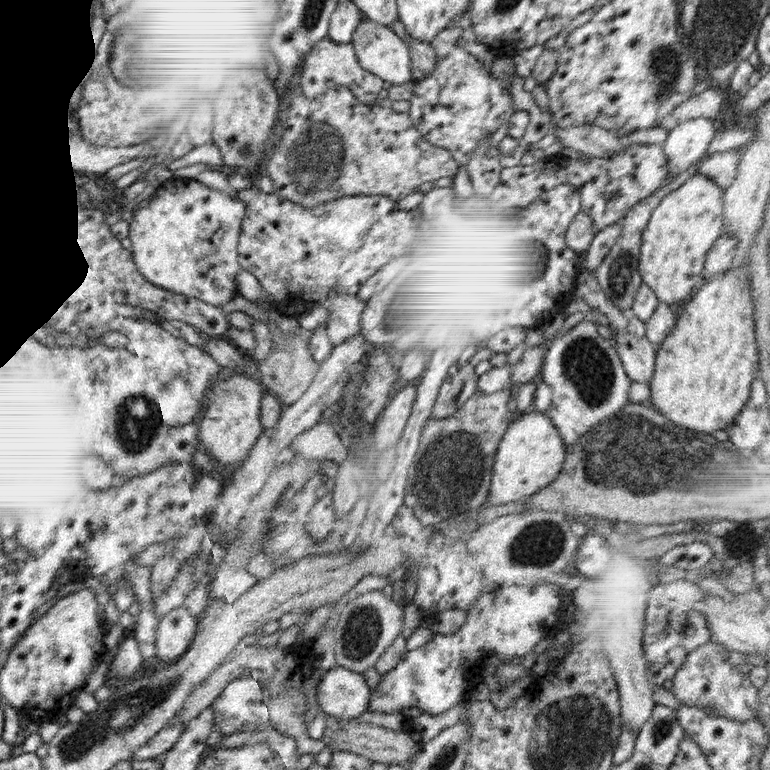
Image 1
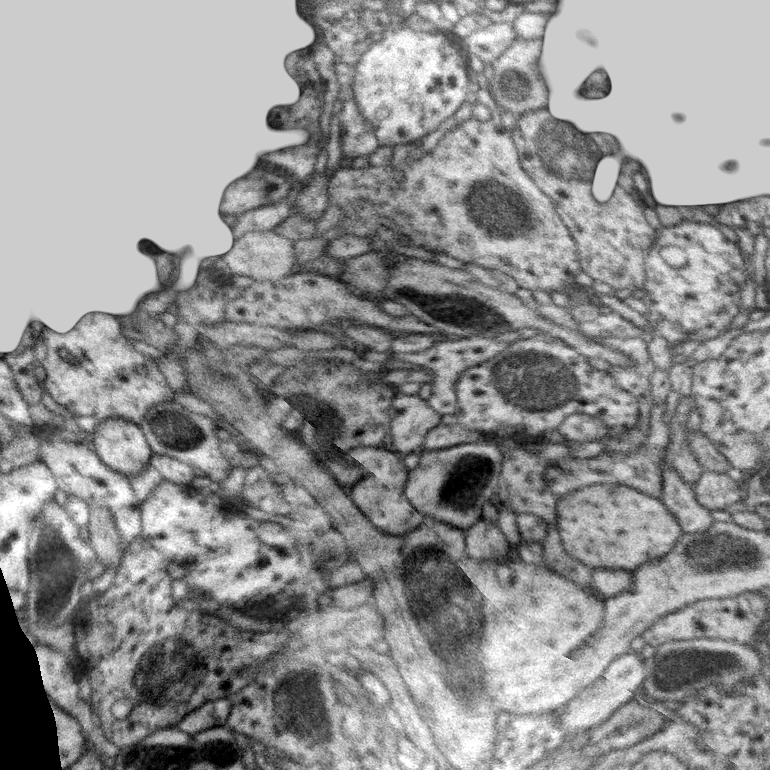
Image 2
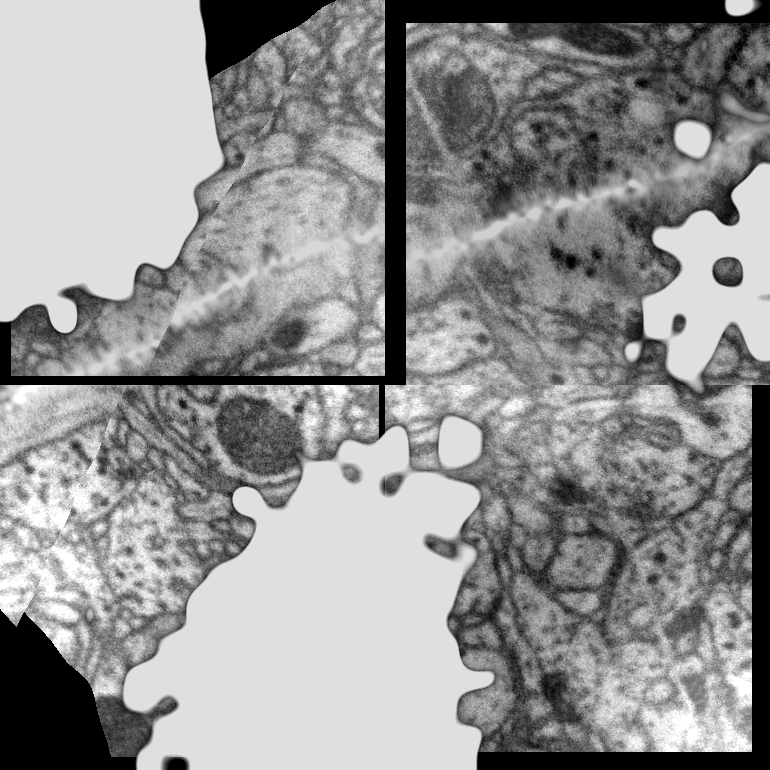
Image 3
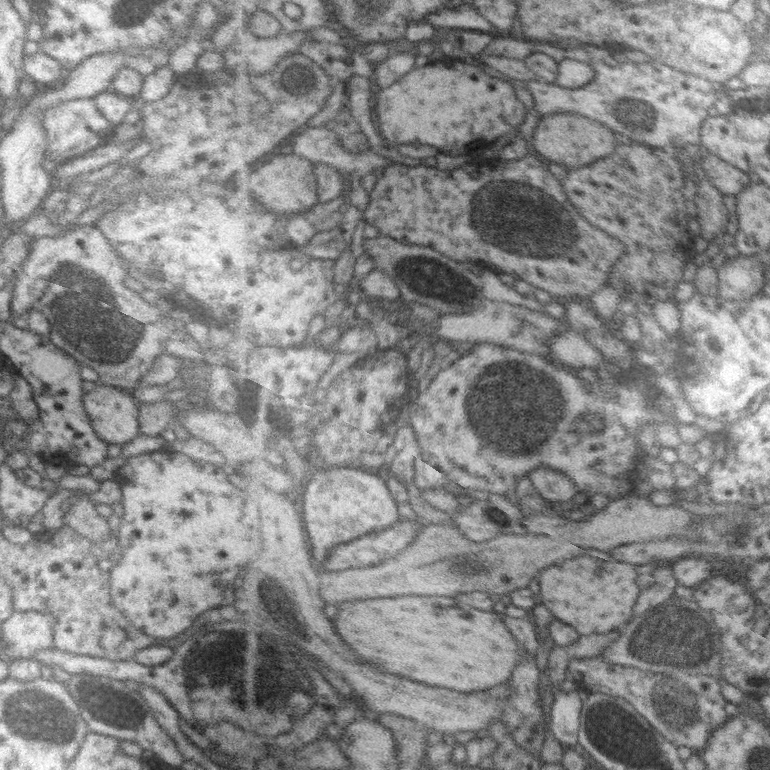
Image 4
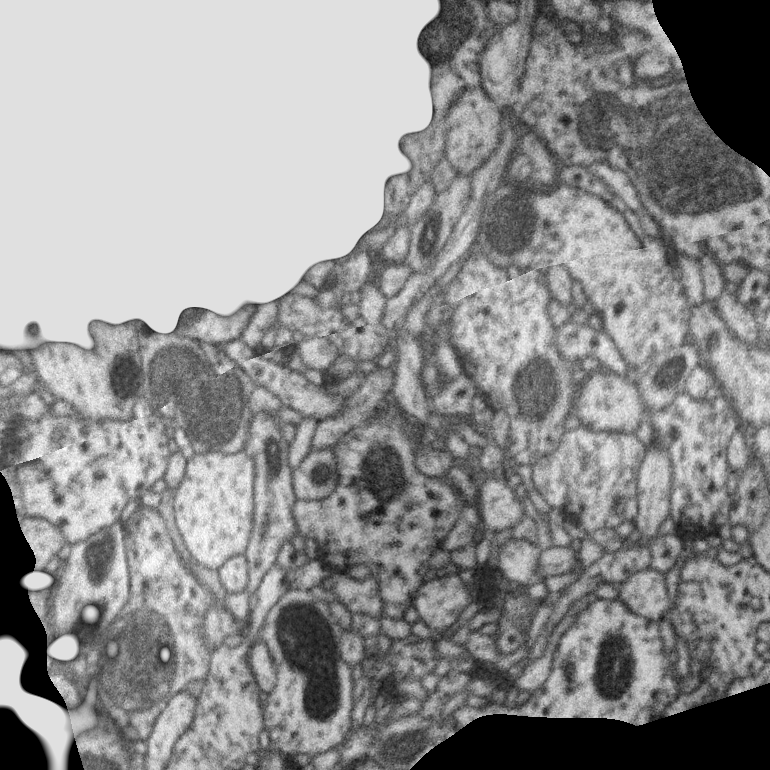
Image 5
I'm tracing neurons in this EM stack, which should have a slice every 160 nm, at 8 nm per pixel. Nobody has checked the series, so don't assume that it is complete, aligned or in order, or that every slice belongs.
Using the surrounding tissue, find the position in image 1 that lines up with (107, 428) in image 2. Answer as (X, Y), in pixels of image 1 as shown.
(338, 702)

